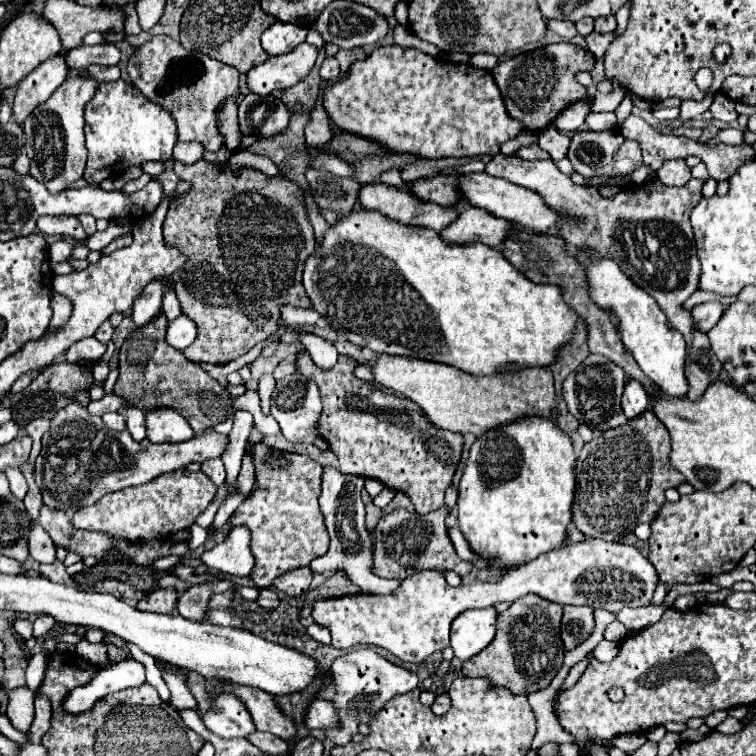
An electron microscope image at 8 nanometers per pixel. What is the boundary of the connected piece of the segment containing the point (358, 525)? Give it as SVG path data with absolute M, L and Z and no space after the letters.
M322 466L322 494L320 494L320 510L326 518L326 528L328 528L328 534L330 534L330 548L325 555L315 558L310 563L310 568L314 573L321 573L323 568L329 568L331 571L346 570L348 578L366 594L388 594L388 592L394 592L400 582L398 580L384 580L384 578L378 578L376 574L372 574L370 570L370 564L372 564L372 540L370 540L370 532L366 530L364 526L364 504L362 504L362 498L360 498L360 490L364 486L364 478L362 476L344 476L340 474L336 468L332 466Z

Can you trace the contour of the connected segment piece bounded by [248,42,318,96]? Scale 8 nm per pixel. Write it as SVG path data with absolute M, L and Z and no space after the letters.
M306 42L288 54L272 56L248 72L248 86L260 96L268 96L282 88L292 88L308 76L316 56L318 48Z

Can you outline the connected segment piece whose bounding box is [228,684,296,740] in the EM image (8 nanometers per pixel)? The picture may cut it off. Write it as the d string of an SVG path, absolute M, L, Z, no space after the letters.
M228 684L228 688L234 688L234 692L240 696L240 700L244 700L244 704L248 706L248 712L252 712L252 720L260 732L270 732L282 740L296 738L294 720L278 708L272 694L268 694L260 688L252 688L252 686Z

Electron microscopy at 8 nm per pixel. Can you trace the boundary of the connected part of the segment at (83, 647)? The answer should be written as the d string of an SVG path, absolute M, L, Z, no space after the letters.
M82 638L82 640L76 644L76 652L78 652L84 660L88 660L88 662L92 662L92 664L98 664L98 666L102 666L102 668L108 666L104 642L100 642L100 644L90 644L88 640Z

